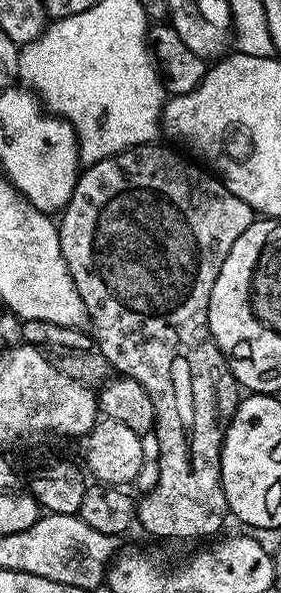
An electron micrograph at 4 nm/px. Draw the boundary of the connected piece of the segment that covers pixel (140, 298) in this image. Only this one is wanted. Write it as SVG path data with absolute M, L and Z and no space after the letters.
M160 143L136 145L133 149L107 157L104 161L91 162L76 180L74 195L62 211L58 228L62 255L66 259L66 267L74 279L74 287L78 291L78 295L82 295L82 303L86 303L90 329L94 334L95 344L96 341L98 343L96 345L99 353L109 360L117 374L134 378L148 392L154 403L156 412L154 434L156 433L156 441L160 444L160 454L158 454L160 470L156 486L139 498L139 528L144 528L152 537L177 537L178 540L184 541L187 537L213 536L212 538L215 538L217 536L215 533L223 527L224 520L229 520L230 517L220 478L220 456L222 455L224 430L228 428L229 420L240 406L242 390L236 384L234 375L228 366L228 360L222 355L222 351L216 346L216 340L212 337L208 326L208 308L210 307L210 295L214 291L214 283L218 279L218 271L222 271L222 263L226 263L226 255L230 255L230 247L234 247L234 243L238 243L238 235L242 235L242 231L246 231L246 227L252 225L254 211L249 205L242 203L242 199L238 199L238 195L234 195L219 177L213 175L207 168L201 167L195 160L189 159L187 156L179 157L175 153L177 150L172 149L163 149Z

